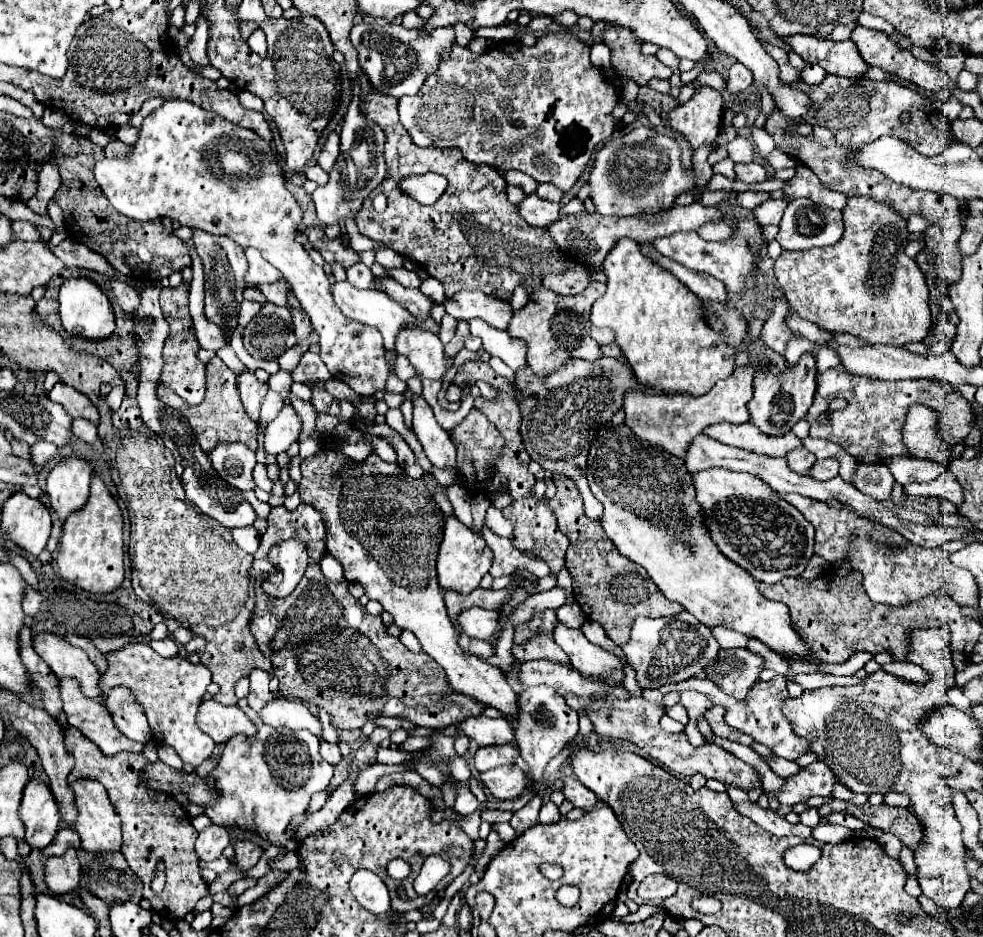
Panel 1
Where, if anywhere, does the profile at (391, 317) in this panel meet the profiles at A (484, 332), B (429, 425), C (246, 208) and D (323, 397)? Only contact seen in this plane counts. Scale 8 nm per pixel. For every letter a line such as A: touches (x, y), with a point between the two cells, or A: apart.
A: apart
B: apart
C: touches (355, 319)
D: apart

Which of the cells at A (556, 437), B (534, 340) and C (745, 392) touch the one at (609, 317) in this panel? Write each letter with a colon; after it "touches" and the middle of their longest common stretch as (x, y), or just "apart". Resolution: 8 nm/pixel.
A: touches (635, 375)
B: touches (594, 302)
C: touches (694, 395)

